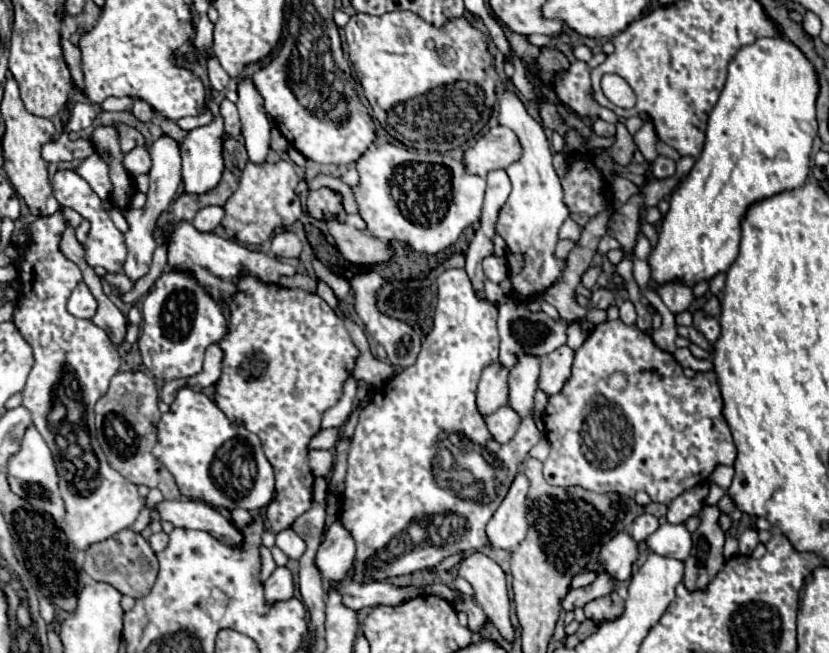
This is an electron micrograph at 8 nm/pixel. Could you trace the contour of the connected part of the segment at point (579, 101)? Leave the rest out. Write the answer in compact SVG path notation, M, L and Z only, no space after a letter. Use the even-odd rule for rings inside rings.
M574 60L568 72L560 72L556 76L556 94L562 104L580 116L598 116L606 122L616 122L614 112L598 108L598 104L590 100L590 68L586 62Z

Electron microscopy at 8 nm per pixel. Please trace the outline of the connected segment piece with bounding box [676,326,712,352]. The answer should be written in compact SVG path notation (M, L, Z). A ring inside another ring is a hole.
M676 326L676 332L678 332L678 336L682 336L682 338L688 338L690 342L694 342L696 346L700 346L700 348L704 348L704 350L708 350L708 352L712 352L712 344L696 330L696 328L686 328L686 326Z

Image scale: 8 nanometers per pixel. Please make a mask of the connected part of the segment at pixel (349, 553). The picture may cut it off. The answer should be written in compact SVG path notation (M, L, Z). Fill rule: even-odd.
M336 520L316 552L316 568L324 580L342 580L354 568L354 540Z

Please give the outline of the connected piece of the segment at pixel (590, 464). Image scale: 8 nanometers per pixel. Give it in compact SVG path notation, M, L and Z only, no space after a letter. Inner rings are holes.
M620 320L598 324L576 350L572 378L558 396L548 398L542 418L550 442L550 456L544 460L544 478L548 484L562 488L582 486L592 492L616 492L628 498L644 490L652 502L670 506L682 492L704 484L720 462L734 466L738 454L722 416L722 398L714 372L686 378L672 354L662 352L648 334Z

